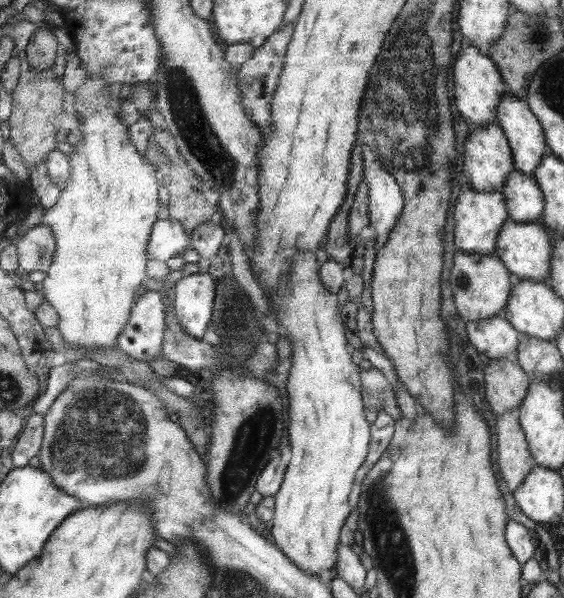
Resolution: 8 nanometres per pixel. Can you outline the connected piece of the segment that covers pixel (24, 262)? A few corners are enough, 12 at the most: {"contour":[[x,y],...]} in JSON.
{"contour":[[43,223],[17,240],[27,273],[48,272],[57,241]]}

